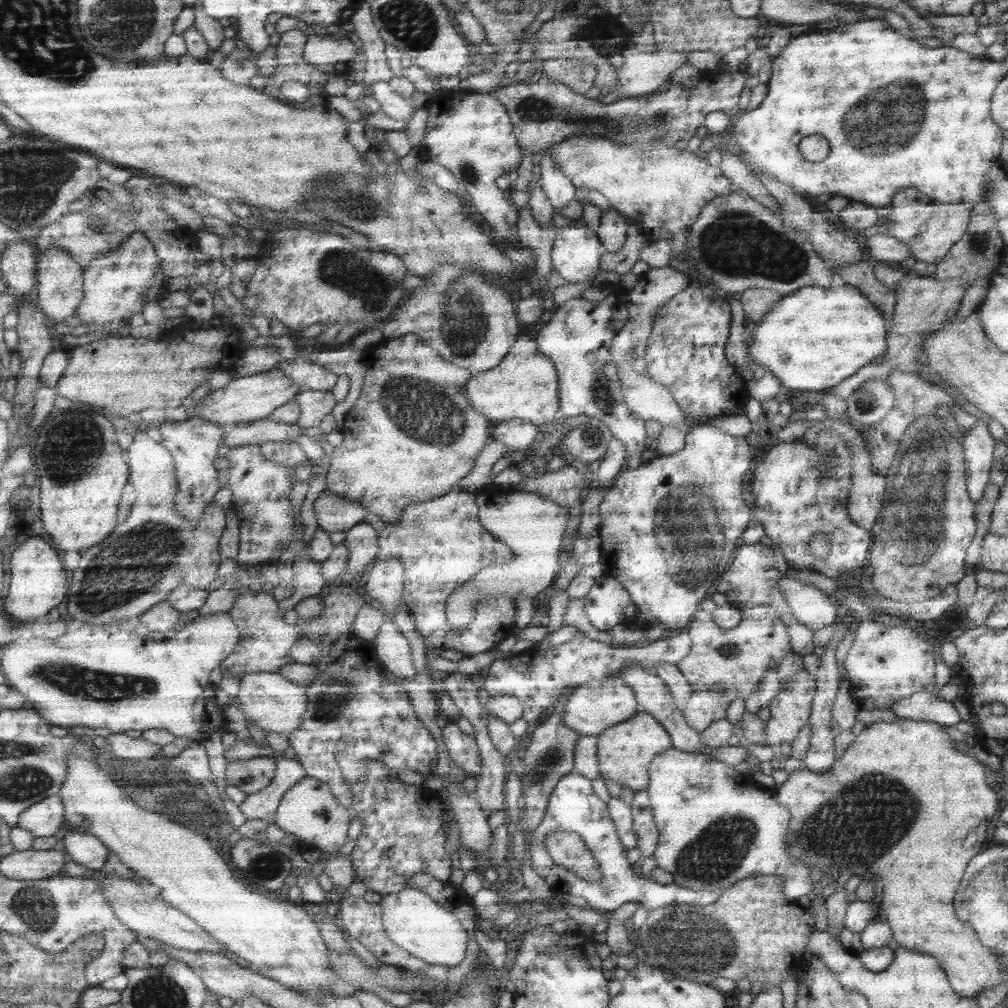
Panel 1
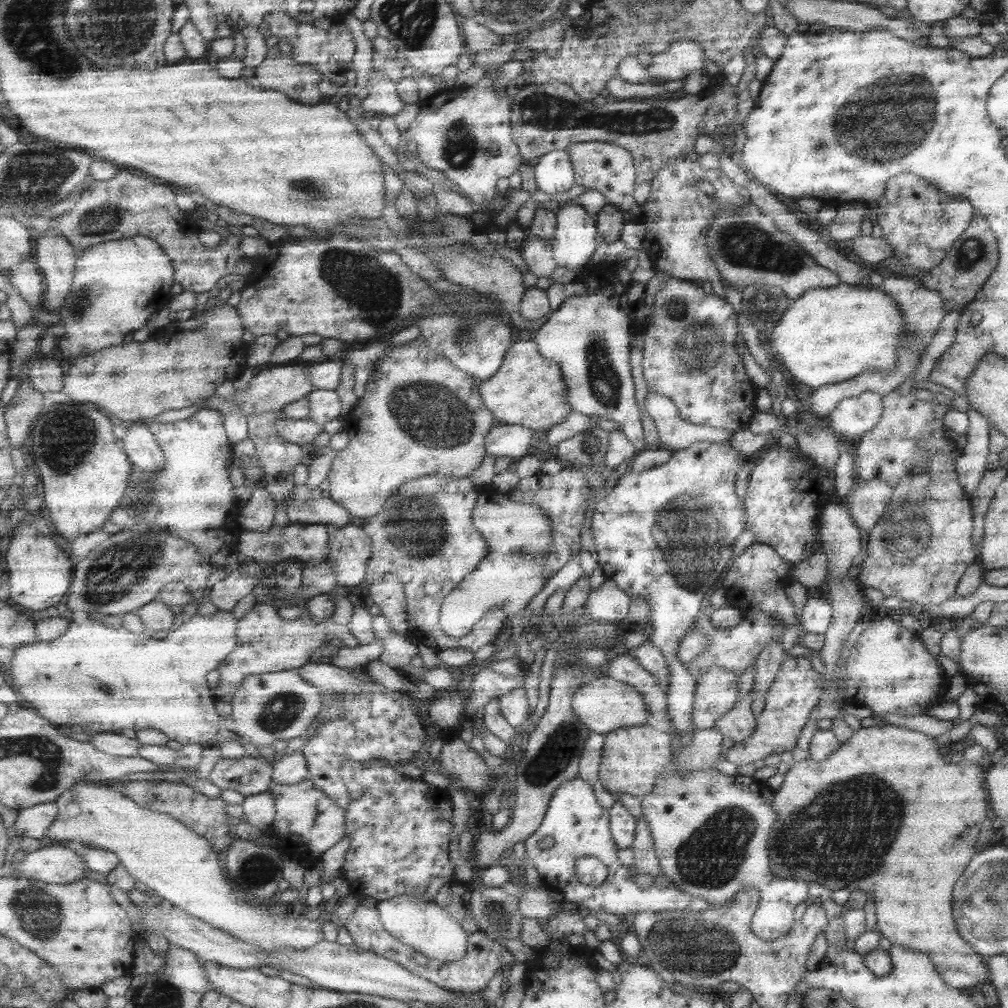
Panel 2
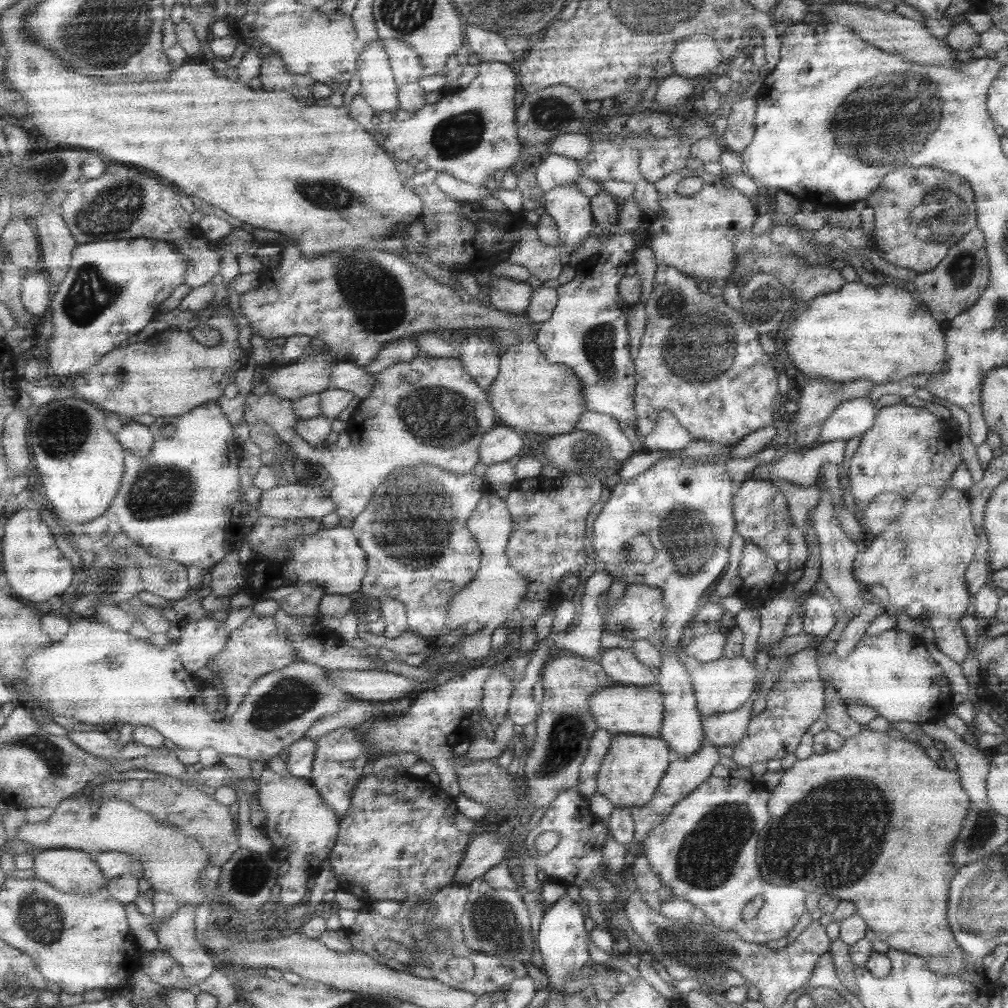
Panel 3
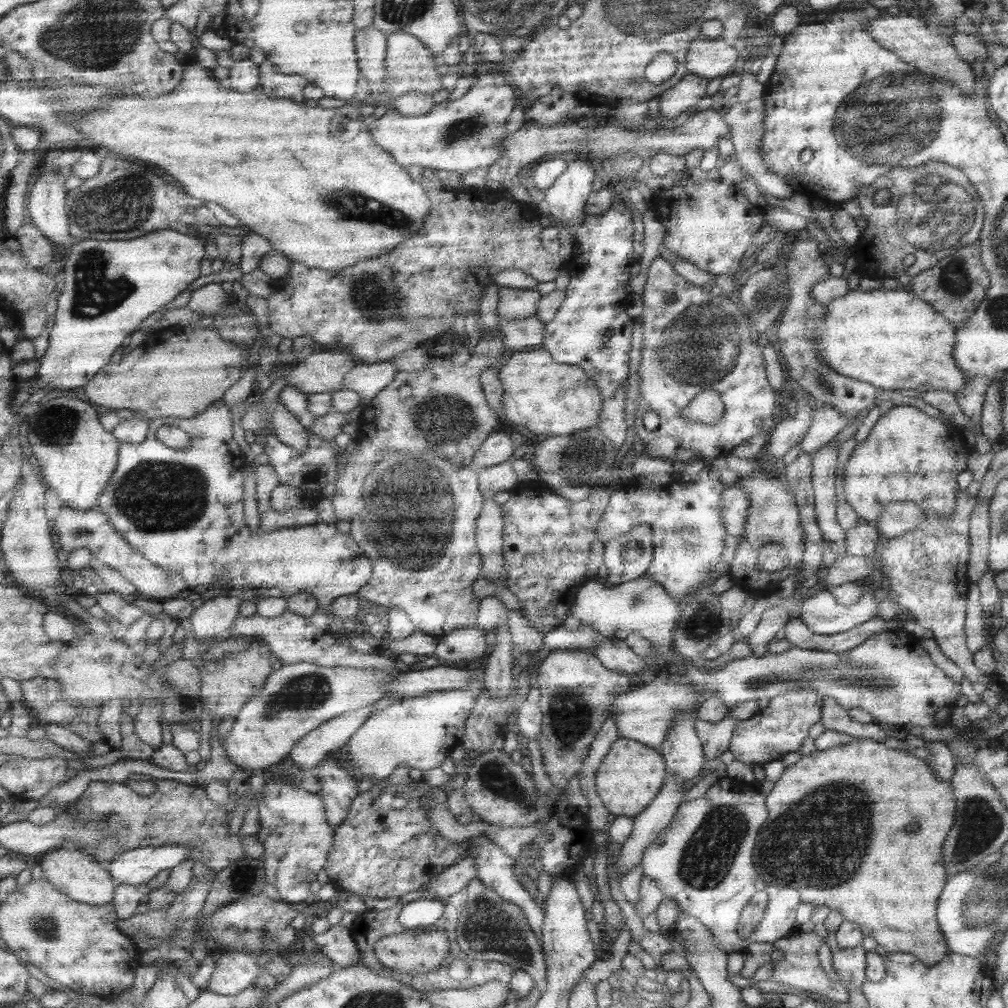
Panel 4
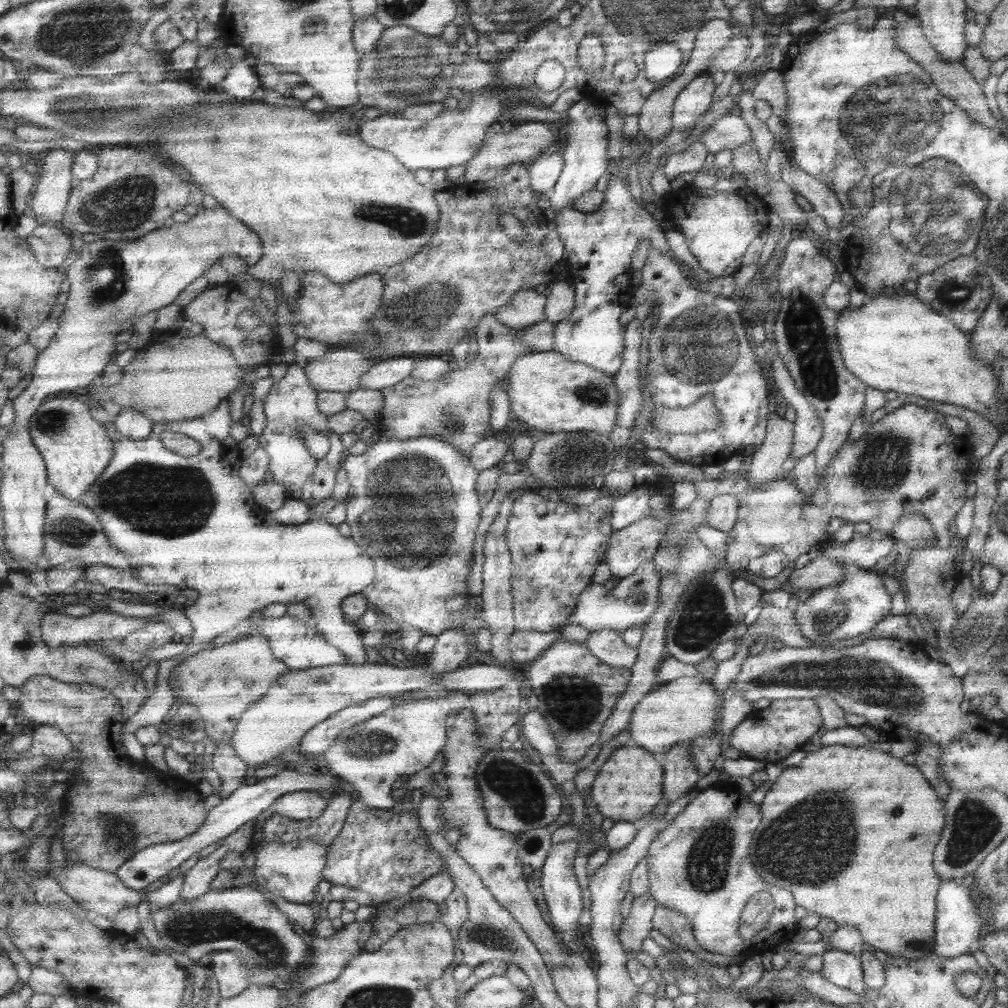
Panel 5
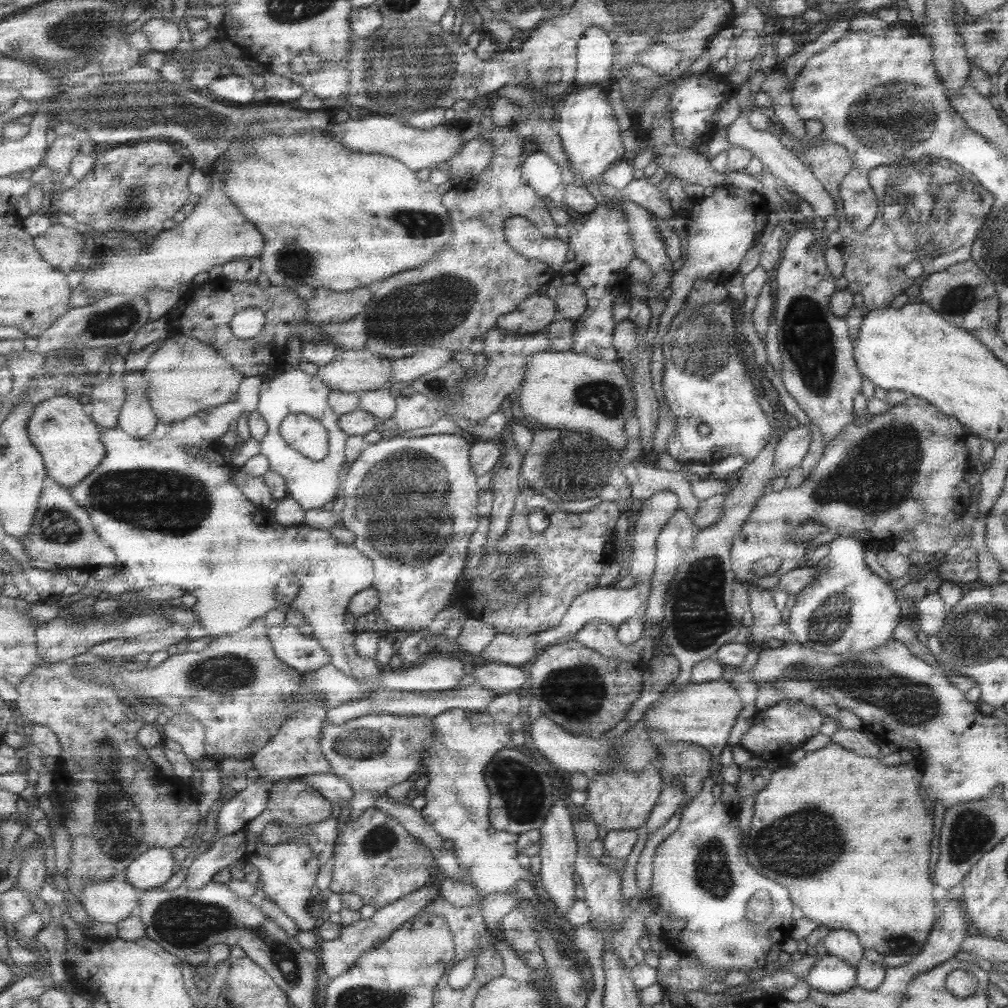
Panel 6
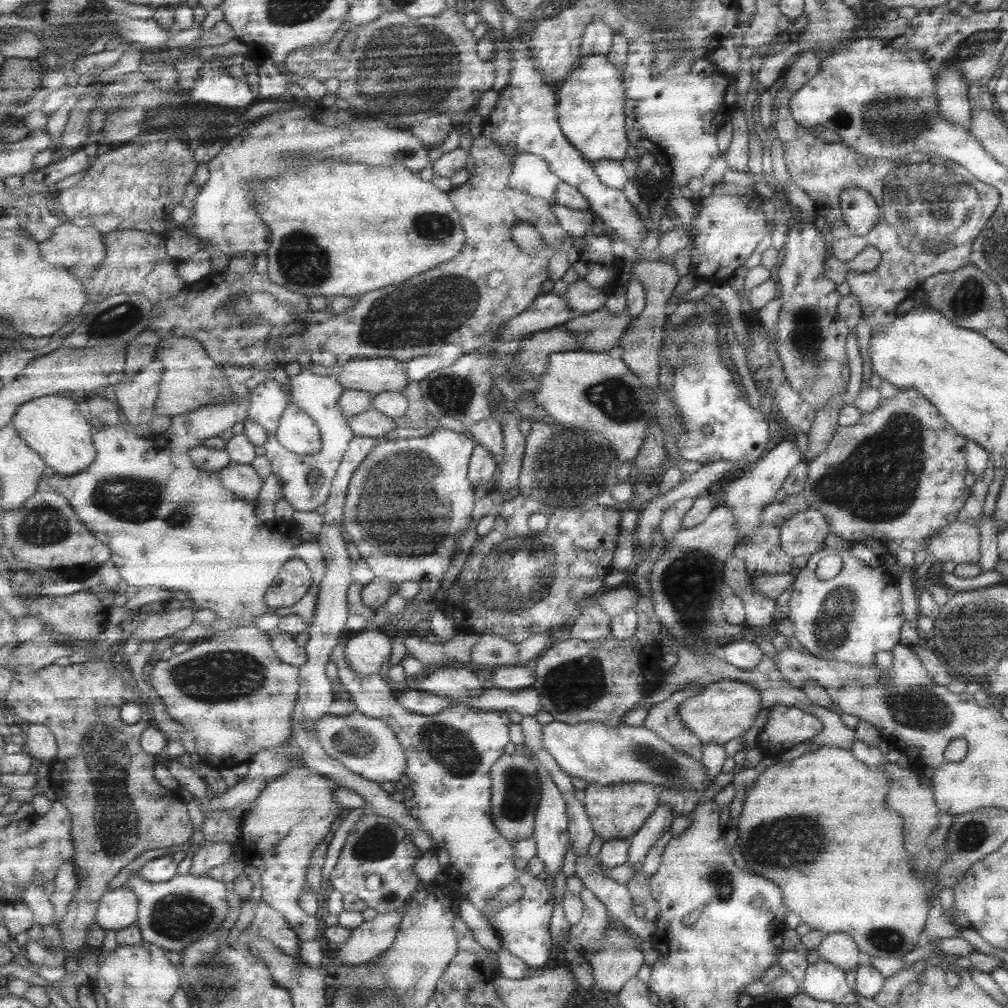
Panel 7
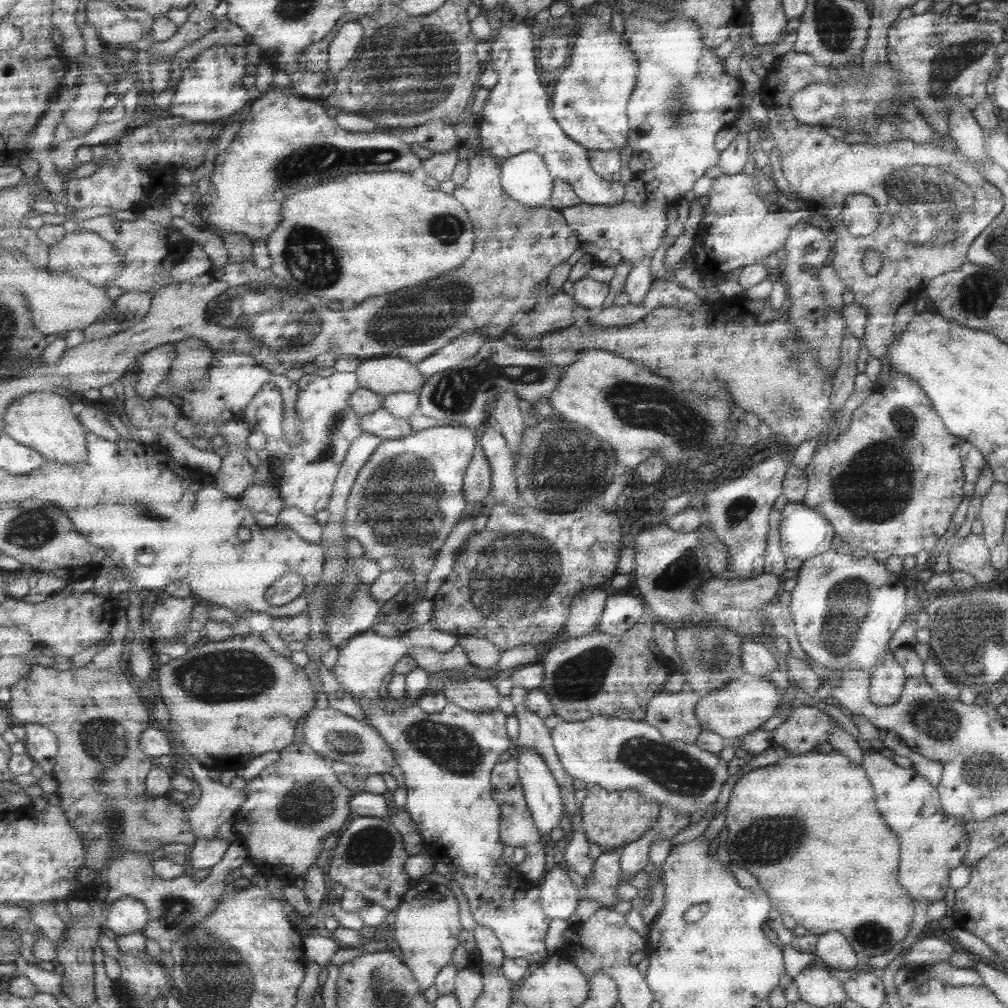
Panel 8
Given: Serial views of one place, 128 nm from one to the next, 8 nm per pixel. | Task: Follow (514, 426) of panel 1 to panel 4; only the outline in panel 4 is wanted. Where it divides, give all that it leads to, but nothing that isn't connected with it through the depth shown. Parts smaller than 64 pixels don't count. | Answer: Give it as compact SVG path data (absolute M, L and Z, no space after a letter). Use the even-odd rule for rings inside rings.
M493 433L485 438L484 443L476 451L467 467L478 473L482 468L507 461L511 453L513 453L513 444L509 434Z

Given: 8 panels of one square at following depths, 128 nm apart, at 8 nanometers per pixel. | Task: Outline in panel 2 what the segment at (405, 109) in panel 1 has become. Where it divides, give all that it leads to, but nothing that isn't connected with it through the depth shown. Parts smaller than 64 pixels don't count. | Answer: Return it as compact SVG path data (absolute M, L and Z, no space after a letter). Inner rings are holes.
M373 71L366 86L368 95L362 104L364 112L377 112L395 116L403 110L405 103L398 93L398 83L383 71Z

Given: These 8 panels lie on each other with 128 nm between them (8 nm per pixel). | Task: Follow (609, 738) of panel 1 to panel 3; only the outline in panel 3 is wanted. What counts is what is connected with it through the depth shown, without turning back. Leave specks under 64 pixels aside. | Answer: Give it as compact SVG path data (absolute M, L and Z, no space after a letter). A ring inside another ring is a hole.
M641 734L612 735L607 752L596 772L596 792L614 807L641 807L653 797L671 752L661 737L649 738Z

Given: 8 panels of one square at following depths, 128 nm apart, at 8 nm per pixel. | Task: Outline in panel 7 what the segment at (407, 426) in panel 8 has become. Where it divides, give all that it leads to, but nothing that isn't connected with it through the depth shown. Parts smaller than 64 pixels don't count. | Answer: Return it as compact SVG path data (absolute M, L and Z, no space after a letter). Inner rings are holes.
M375 408L357 415L348 415L349 424L355 431L356 436L383 439L381 436L395 430L402 422L398 421Z

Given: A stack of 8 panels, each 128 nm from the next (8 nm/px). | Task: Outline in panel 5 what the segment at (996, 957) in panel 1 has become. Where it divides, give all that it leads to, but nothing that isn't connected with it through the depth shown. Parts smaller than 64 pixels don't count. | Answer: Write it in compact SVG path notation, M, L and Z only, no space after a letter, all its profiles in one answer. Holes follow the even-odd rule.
M823 745L806 755L797 763L797 768L783 767L781 774L771 782L767 794L758 805L761 816L757 830L753 832L753 842L749 844L749 860L757 868L759 876L770 885L780 886L788 890L793 897L794 903L806 912L815 914L820 919L835 923L837 927L851 926L860 934L860 939L865 944L869 944L874 951L884 952L888 956L895 958L905 958L917 960L932 954L934 945L934 914L935 892L939 888L940 880L935 876L931 868L931 856L935 843L939 838L943 821L944 810L942 802L937 797L937 792L921 776L921 772L915 765L907 764L902 759L892 757L890 753L883 753L874 746L843 746L843 745ZM801 806L803 812L795 812L795 808Z

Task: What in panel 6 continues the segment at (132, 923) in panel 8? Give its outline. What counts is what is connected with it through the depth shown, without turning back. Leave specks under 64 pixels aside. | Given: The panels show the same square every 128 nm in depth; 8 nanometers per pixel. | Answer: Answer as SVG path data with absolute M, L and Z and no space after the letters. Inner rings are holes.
M118 877L107 882L92 882L88 884L80 898L88 917L94 918L95 924L107 923L117 926L127 920L127 918L140 912L140 900L143 898L143 891L134 887L129 881Z

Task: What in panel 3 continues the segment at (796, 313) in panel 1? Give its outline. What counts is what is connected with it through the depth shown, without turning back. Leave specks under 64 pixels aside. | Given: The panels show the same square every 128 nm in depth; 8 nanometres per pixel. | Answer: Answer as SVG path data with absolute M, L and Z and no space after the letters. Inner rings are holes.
M859 280L845 282L839 290L817 296L805 304L805 311L793 314L789 319L784 339L789 360L808 380L829 379L836 383L868 380L885 384L908 376L926 376L929 379L944 370L942 363L946 357L944 324L921 308L913 300L912 293L887 284L867 285Z

